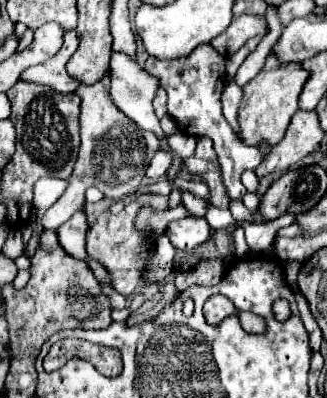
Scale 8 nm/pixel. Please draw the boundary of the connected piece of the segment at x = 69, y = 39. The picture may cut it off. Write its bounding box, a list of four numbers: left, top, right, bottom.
[27,31,79,95]

